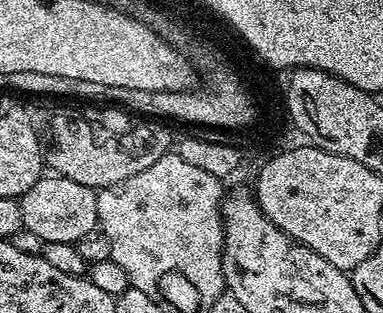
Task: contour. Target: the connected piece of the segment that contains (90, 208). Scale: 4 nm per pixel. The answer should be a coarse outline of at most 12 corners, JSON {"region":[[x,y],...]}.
{"region":[[41,177],[21,195],[23,230],[79,244],[98,227],[96,191]]}

